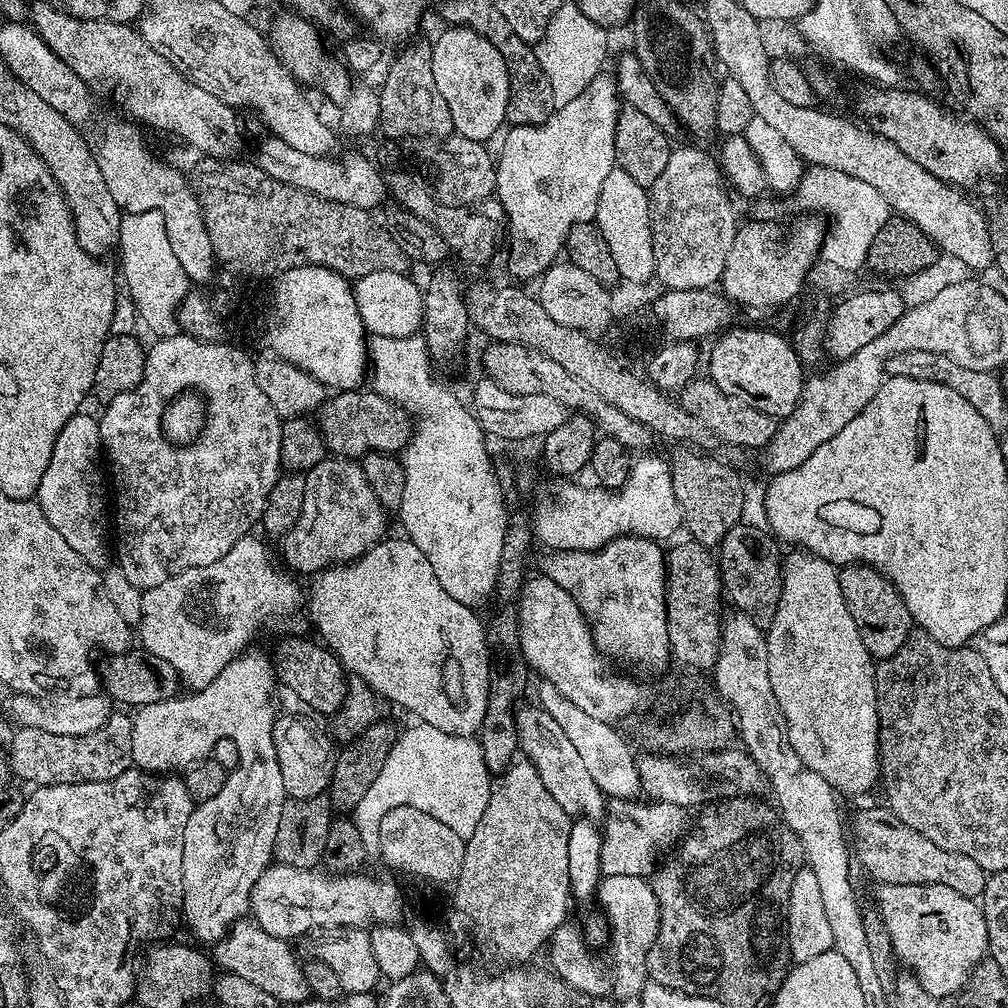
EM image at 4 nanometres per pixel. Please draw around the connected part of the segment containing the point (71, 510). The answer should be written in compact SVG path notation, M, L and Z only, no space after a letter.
M84 410L77 412L62 426L62 434L58 434L54 442L54 454L50 454L50 466L46 466L46 474L42 474L35 499L50 526L66 538L66 543L91 568L103 570L110 564L110 492L102 467L100 422L95 415L86 413Z

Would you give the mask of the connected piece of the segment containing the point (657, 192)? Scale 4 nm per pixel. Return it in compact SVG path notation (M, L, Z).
M673 147L662 174L647 189L649 200L650 230L653 232L655 279L664 283L665 289L694 290L719 285L720 275L726 266L726 254L734 243L738 227L736 212L717 157L700 148Z

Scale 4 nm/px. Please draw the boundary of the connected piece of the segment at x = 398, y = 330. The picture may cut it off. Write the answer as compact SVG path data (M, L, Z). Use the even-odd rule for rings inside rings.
M378 270L355 281L352 293L356 299L356 309L364 323L365 333L382 338L406 338L417 335L424 326L424 294L421 285L411 280L411 275L394 270Z

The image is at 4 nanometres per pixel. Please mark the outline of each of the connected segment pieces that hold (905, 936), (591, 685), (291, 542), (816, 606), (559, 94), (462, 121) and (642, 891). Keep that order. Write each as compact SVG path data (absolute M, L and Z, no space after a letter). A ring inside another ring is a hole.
M881 884L875 889L874 908L885 920L893 943L893 954L905 969L911 970L918 978L922 990L947 998L955 992L963 993L974 969L988 956L988 935L983 907L973 897L958 894L950 886L937 884Z
M543 574L526 579L518 595L518 613L521 653L533 673L558 686L590 718L615 725L620 722L616 720L629 717L629 708L642 698L639 686L630 677L608 669L609 661L596 649L578 602L558 582Z
M325 458L322 462L318 462L318 466L314 466L306 473L304 481L306 482L306 498L302 498L302 514L298 514L298 522L294 522L292 529L282 538L282 544L284 544L284 560L289 564L287 567L293 573L312 572L311 574L319 574L325 568L333 568L336 564L347 564L350 560L357 560L369 548L372 548L374 545L380 543L381 540L385 539L386 532L384 532L384 527L388 524L387 518L384 517L387 516L386 510L380 505L378 498L374 498L374 490L370 490L370 482L366 482L366 474L362 474L362 470L357 461L343 458Z
M792 550L782 560L782 590L778 598L778 610L774 610L774 622L766 630L768 638L768 669L770 670L770 686L774 689L774 698L778 698L778 706L784 715L784 721L788 727L790 746L794 746L794 754L814 770L814 774L822 774L826 782L836 789L837 793L848 796L860 796L868 792L872 787L877 787L880 780L880 723L878 722L878 710L876 709L876 669L874 657L866 650L862 643L862 634L858 634L858 626L854 618L850 618L850 610L846 606L846 598L842 598L842 586L840 585L840 573L837 565L826 562L814 554L803 550Z
M574 2L558 6L558 14L550 18L546 34L535 45L534 51L546 78L552 87L553 97L561 101L573 100L592 79L601 75L600 63L608 48L609 33L600 24L590 22Z
M463 26L445 29L437 40L431 41L434 86L438 86L438 94L442 94L450 110L455 135L481 142L491 141L491 136L496 131L499 133L508 119L506 106L510 102L510 78L506 62L502 62L502 54L498 54L482 34Z
M629 875L604 876L598 889L598 901L610 929L612 948L612 992L617 1001L639 997L648 980L646 958L658 938L660 907L651 883L642 877Z

